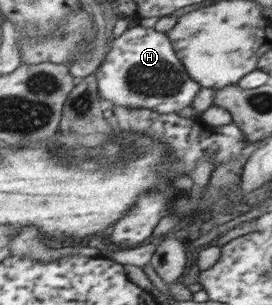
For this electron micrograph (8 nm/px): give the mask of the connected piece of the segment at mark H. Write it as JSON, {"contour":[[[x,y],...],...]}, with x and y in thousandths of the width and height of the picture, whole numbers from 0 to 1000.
{"contour":[[[507,72],[415,134],[404,170],[346,246],[382,341],[529,354],[581,374],[654,374],[676,351],[702,348],[735,298],[735,275],[691,246],[614,108],[526,92]]]}

